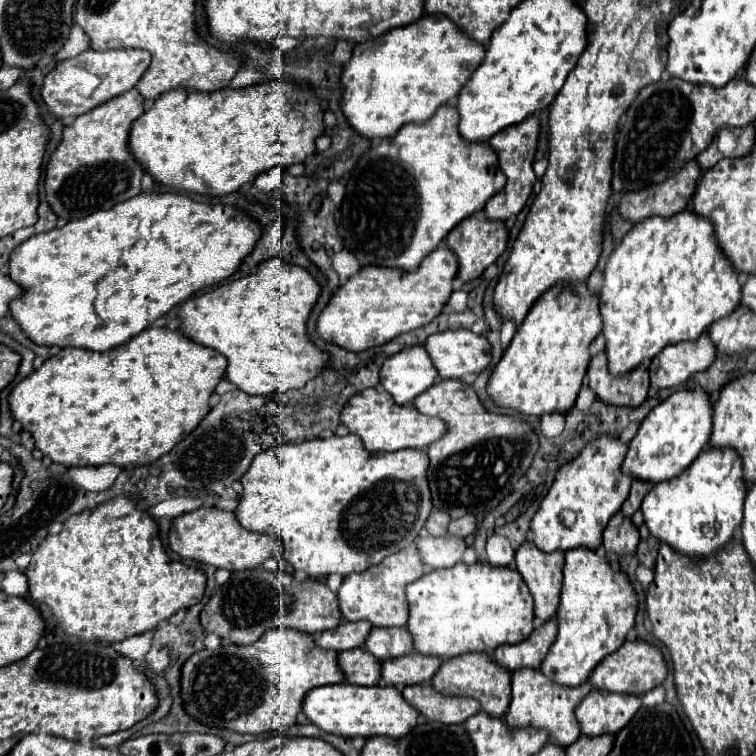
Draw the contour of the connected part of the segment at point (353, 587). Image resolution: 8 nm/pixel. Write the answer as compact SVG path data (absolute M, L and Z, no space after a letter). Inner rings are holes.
M410 546L394 556L388 556L386 560L382 560L382 564L376 564L374 568L368 568L366 572L346 576L338 590L342 618L348 622L368 620L374 626L386 626L386 628L406 626L406 620L408 620L406 586L418 580L424 572L426 568L422 564L422 558L418 558L418 548Z

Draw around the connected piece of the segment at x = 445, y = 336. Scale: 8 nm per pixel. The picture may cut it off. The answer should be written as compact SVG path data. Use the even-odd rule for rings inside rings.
M444 330L426 340L426 350L440 378L462 378L464 374L480 374L492 360L492 348L486 336L472 330Z

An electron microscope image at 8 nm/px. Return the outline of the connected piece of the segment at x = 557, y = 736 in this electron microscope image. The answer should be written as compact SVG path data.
M522 668L512 674L512 702L506 712L508 726L534 726L548 728L550 740L560 746L570 746L578 740L578 720L574 720L574 708L582 702L582 698L590 692L590 680L580 684L578 688L554 688L538 668Z

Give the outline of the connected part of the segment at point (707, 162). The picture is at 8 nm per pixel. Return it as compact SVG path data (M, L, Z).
M712 142L710 148L706 148L706 152L702 152L702 154L698 156L698 164L700 164L704 170L708 170L708 168L712 168L712 166L714 166L718 160L722 160L722 158L726 158L726 154L722 154L722 152L718 150L716 142Z

